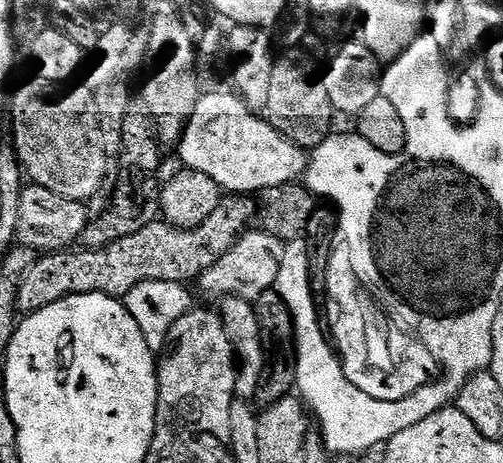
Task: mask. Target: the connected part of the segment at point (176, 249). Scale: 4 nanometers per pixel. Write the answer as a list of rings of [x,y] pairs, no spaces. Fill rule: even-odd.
[[[232,194],[221,197],[218,208],[192,230],[179,230],[157,220],[142,228],[142,232],[134,232],[134,236],[126,236],[126,240],[118,240],[101,250],[76,248],[71,252],[45,253],[24,274],[16,309],[27,316],[75,294],[105,294],[122,300],[143,282],[195,283],[244,237],[257,217],[257,209],[251,197]]]

